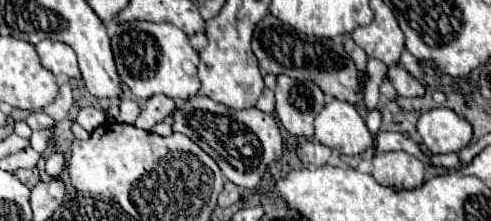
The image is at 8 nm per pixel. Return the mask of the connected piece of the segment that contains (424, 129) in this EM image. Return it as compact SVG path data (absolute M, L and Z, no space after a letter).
M439 107L423 113L417 121L417 133L431 153L457 153L471 141L471 125L455 111Z

